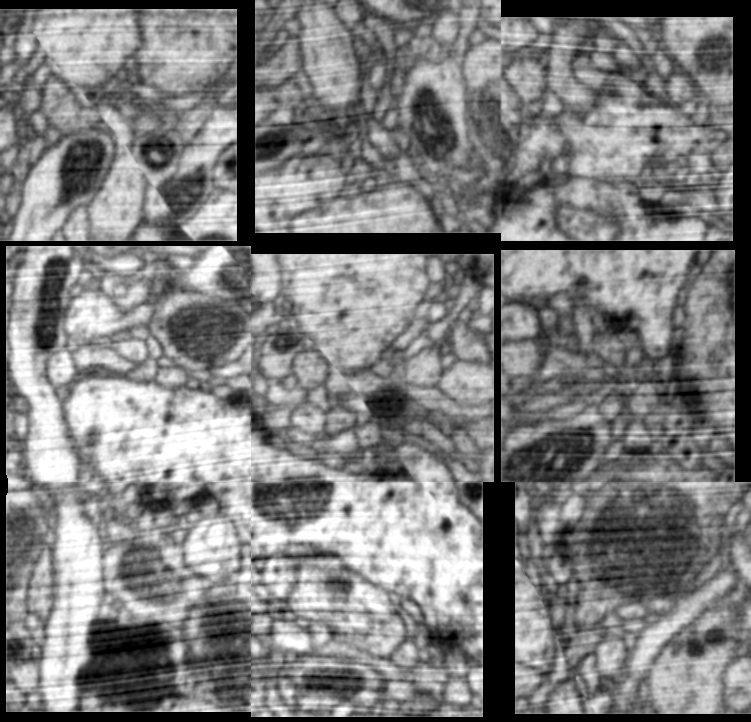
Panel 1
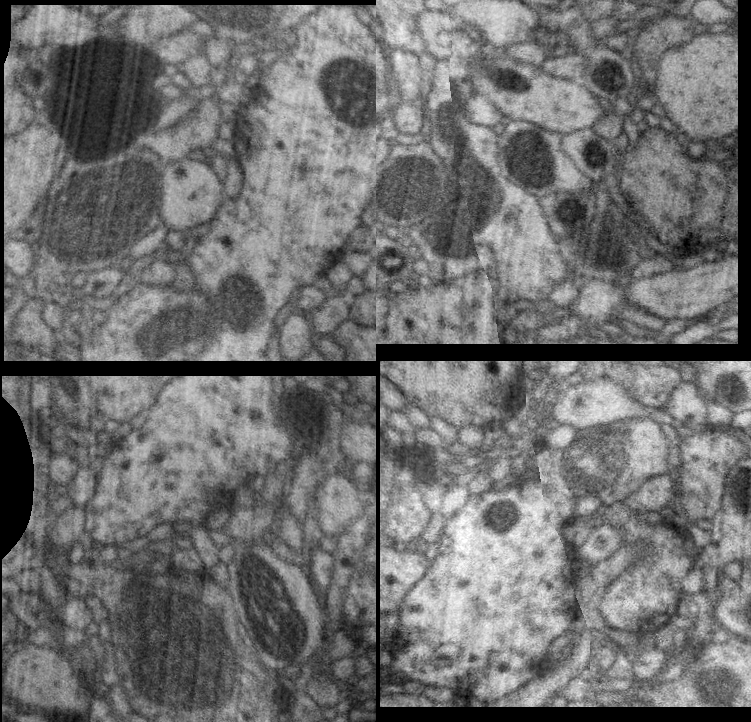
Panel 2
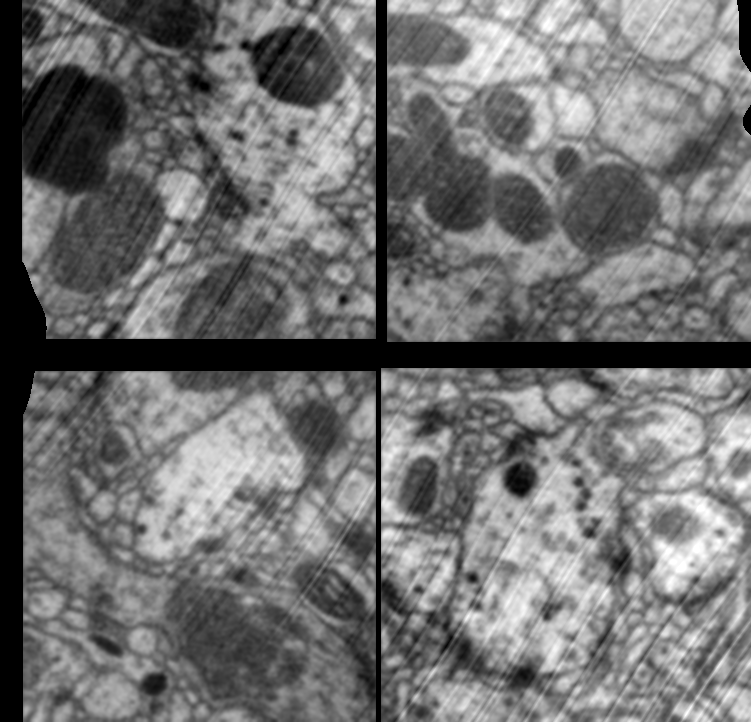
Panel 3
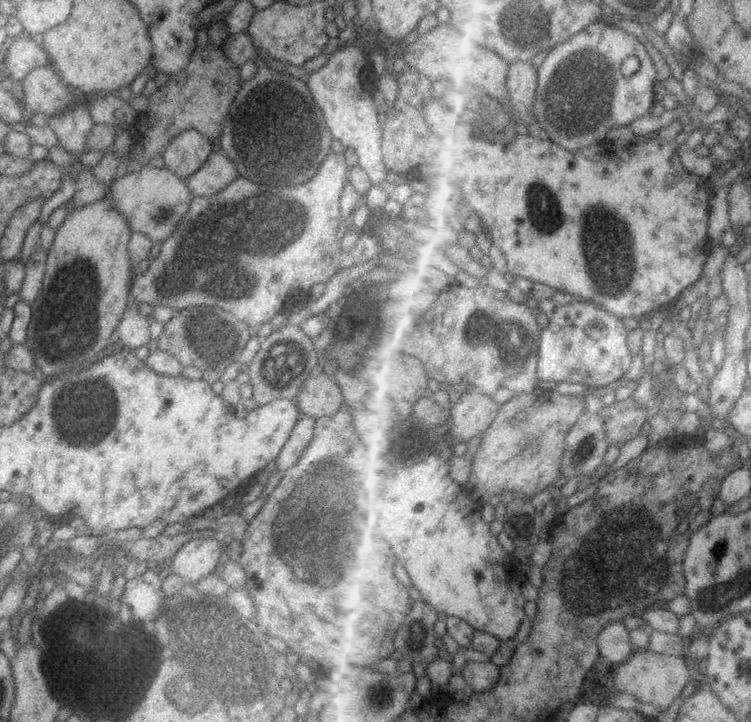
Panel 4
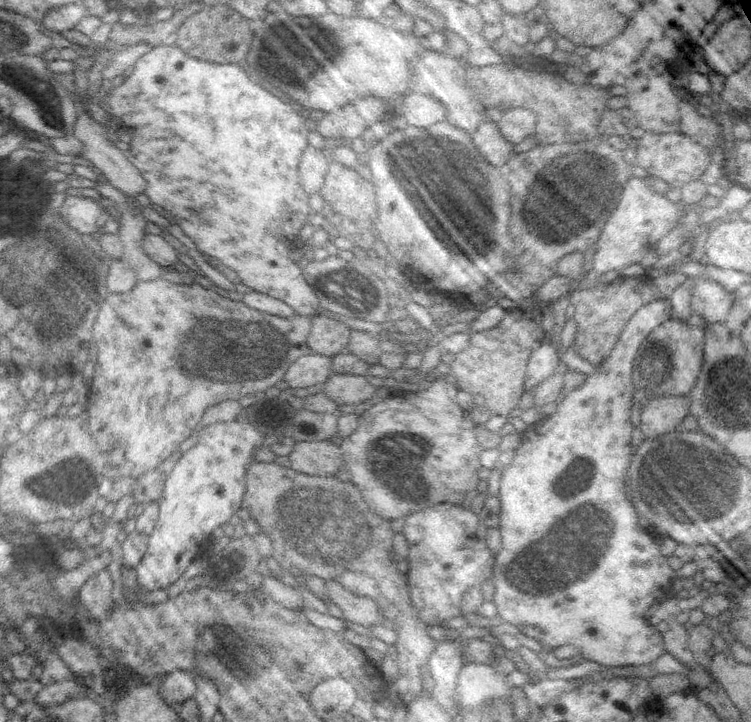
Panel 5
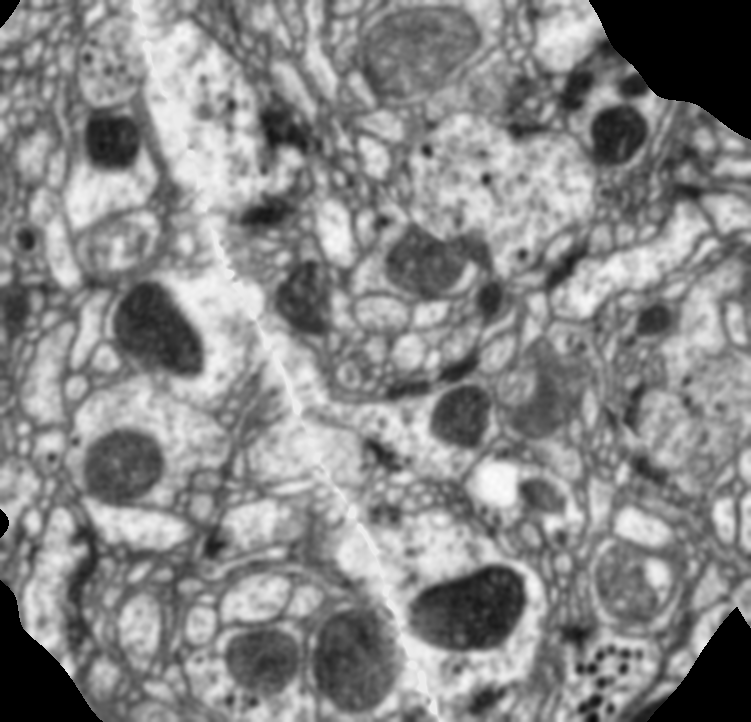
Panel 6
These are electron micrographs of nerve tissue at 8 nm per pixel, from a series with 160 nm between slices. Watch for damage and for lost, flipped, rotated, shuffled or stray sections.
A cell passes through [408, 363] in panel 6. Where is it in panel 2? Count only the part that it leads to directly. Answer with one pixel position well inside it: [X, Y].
[359, 442]

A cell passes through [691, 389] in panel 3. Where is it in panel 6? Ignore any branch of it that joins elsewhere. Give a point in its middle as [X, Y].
[201, 626]

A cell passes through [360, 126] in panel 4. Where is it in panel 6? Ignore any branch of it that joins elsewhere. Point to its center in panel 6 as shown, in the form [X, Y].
[149, 530]

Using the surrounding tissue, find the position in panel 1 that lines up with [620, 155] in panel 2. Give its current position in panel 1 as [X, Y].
[154, 115]

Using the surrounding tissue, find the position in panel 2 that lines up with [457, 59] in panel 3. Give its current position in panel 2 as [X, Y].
[497, 85]

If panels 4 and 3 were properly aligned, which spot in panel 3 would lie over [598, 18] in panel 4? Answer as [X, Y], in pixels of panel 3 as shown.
[749, 526]

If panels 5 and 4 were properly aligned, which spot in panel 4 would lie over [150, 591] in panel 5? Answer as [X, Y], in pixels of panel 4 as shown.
[518, 632]

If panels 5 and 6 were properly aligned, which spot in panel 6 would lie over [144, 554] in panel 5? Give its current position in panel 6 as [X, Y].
[660, 235]

